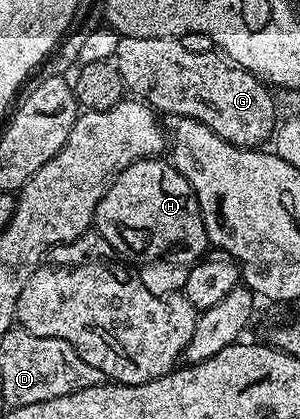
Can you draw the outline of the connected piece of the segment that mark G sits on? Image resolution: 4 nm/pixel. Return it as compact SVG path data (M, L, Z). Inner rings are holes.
M121 37L114 54L114 64L118 75L122 75L125 90L133 98L151 105L153 110L161 114L181 113L195 117L197 121L213 129L219 137L240 149L260 149L267 146L264 145L267 141L269 144L273 140L278 128L273 90L260 78L232 64L219 52L191 53L174 37Z

